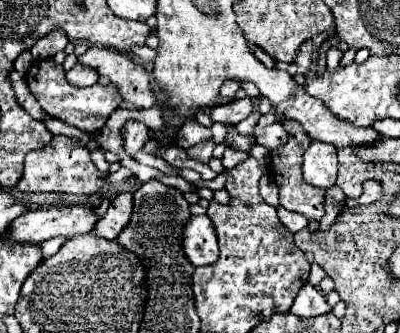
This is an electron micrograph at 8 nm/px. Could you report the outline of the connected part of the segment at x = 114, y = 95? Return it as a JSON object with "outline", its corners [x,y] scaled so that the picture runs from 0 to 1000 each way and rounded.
{"outline":[[[128,177],[118,183],[88,183],[78,195],[78,207],[68,213],[68,261],[73,273],[88,285],[88,297],[98,303],[103,327],[158,363],[158,369],[173,369],[173,375],[188,375],[193,387],[213,393],[213,399],[238,399],[258,381],[258,369],[265,369],[280,330],[293,327],[308,306],[293,261],[288,252],[275,249],[268,261],[258,255],[228,255],[218,267],[203,267],[203,261],[183,261],[163,243],[163,213],[153,195],[138,195]]]}

